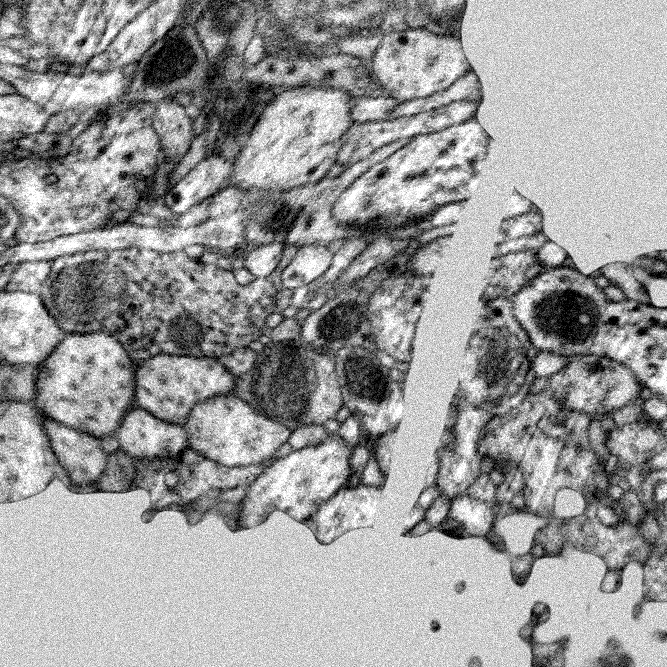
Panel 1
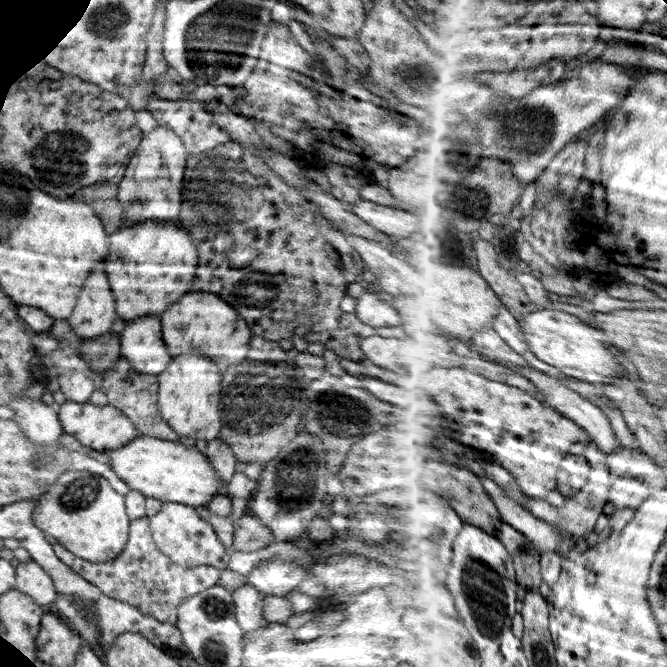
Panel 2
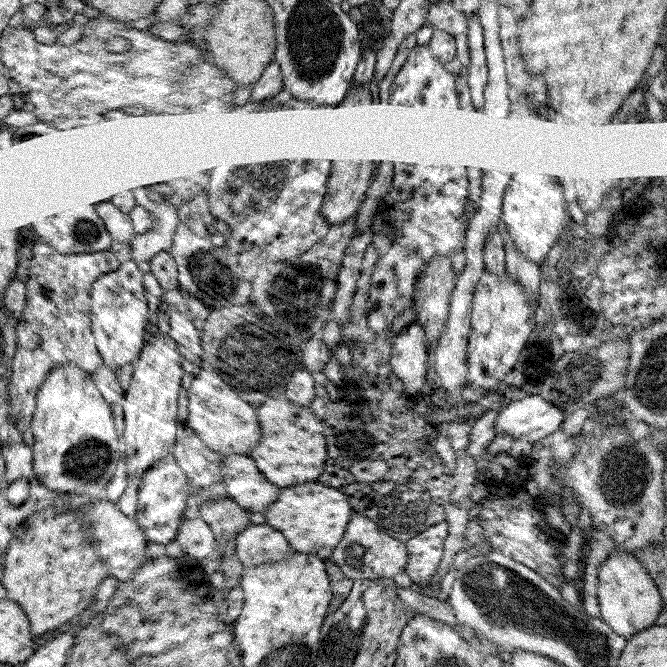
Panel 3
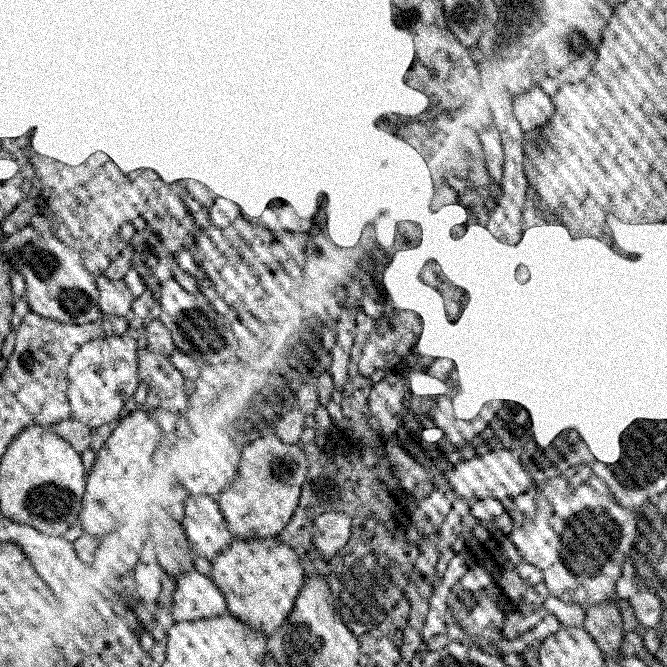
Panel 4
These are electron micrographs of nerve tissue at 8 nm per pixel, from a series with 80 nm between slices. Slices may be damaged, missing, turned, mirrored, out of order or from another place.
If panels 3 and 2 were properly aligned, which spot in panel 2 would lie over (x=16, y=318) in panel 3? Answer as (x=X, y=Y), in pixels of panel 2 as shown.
(x=114, y=603)

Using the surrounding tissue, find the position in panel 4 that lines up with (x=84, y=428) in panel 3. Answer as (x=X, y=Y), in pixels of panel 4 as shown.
(x=47, y=473)

